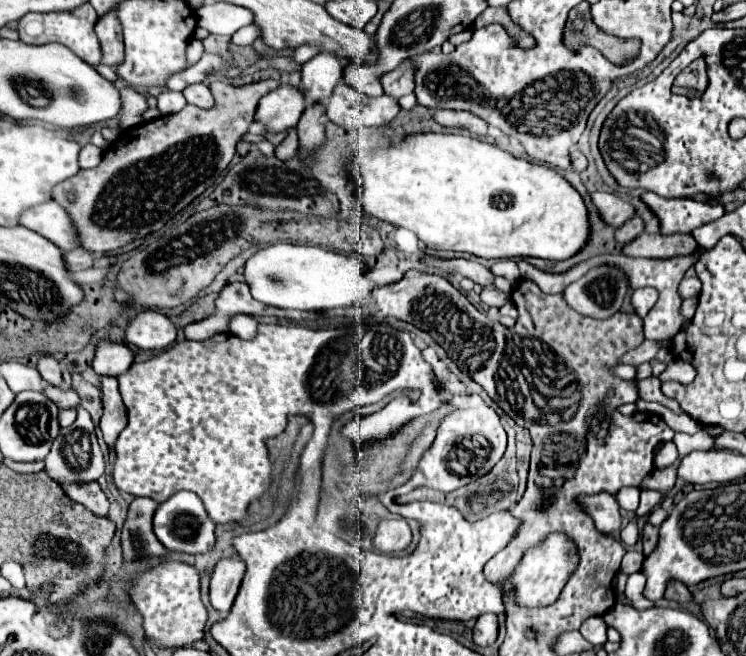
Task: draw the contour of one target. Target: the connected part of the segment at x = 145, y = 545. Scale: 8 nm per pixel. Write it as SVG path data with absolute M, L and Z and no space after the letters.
M135 498L129 504L129 514L123 524L121 546L127 560L137 556L165 556L167 548L157 540L151 528L157 502L151 498Z

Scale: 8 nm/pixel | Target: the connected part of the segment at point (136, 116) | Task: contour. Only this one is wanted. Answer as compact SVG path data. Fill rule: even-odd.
M125 86L121 90L121 98L123 98L123 106L119 126L123 130L127 130L131 126L145 122L143 113L147 110L147 98L141 92L137 92L135 88L129 88L129 86Z

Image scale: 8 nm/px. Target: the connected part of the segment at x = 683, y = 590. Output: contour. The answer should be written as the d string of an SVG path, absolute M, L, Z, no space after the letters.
M669 582L665 590L665 598L667 600L693 600L691 592L687 590L687 586L683 586L683 582Z

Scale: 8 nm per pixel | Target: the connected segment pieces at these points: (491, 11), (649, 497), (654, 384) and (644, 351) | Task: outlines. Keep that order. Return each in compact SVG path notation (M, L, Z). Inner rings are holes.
M487 7L474 21L475 30L485 27L491 23L499 23L509 30L509 14L506 7ZM508 25L508 26L507 26Z
M641 492L641 504L635 510L635 520L643 518L645 514L649 514L655 506L659 506L661 500L663 500L663 496L659 492Z
M651 376L651 378L645 378L645 380L637 380L637 386L639 386L639 396L641 396L643 400L661 402L661 404L669 406L671 410L675 410L675 412L681 412L681 410L679 410L679 404L675 404L673 400L669 400L669 398L665 398L665 396L663 396L663 392L659 390L659 380L657 380L655 376Z
M645 340L639 348L627 352L623 356L623 364L633 364L633 366L639 366L643 362L651 362L655 358L655 354L659 352L659 348L671 348L671 340L661 340L661 342L651 342L651 340Z

